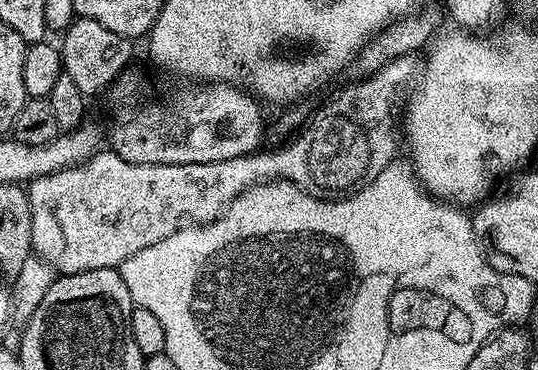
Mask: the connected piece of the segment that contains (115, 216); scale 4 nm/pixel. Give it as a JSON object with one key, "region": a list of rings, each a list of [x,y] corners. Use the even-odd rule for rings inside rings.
{"region":[[[413,54],[400,56],[373,75],[358,79],[358,84],[349,85],[334,100],[327,101],[314,116],[312,113],[307,126],[290,139],[294,140],[274,152],[258,150],[249,156],[231,158],[227,162],[147,166],[127,162],[111,150],[102,150],[79,166],[28,181],[34,253],[54,273],[62,276],[87,270],[120,269],[127,258],[139,254],[139,250],[147,250],[147,246],[155,246],[155,242],[163,242],[163,238],[171,238],[171,234],[180,228],[210,224],[212,220],[219,219],[228,212],[231,202],[235,202],[237,196],[242,196],[248,188],[254,188],[257,184],[286,180],[298,184],[307,194],[318,196],[320,200],[348,197],[362,184],[378,176],[398,155],[397,140],[399,144],[403,136],[403,105],[423,68],[422,61],[420,64],[417,59]]]}

